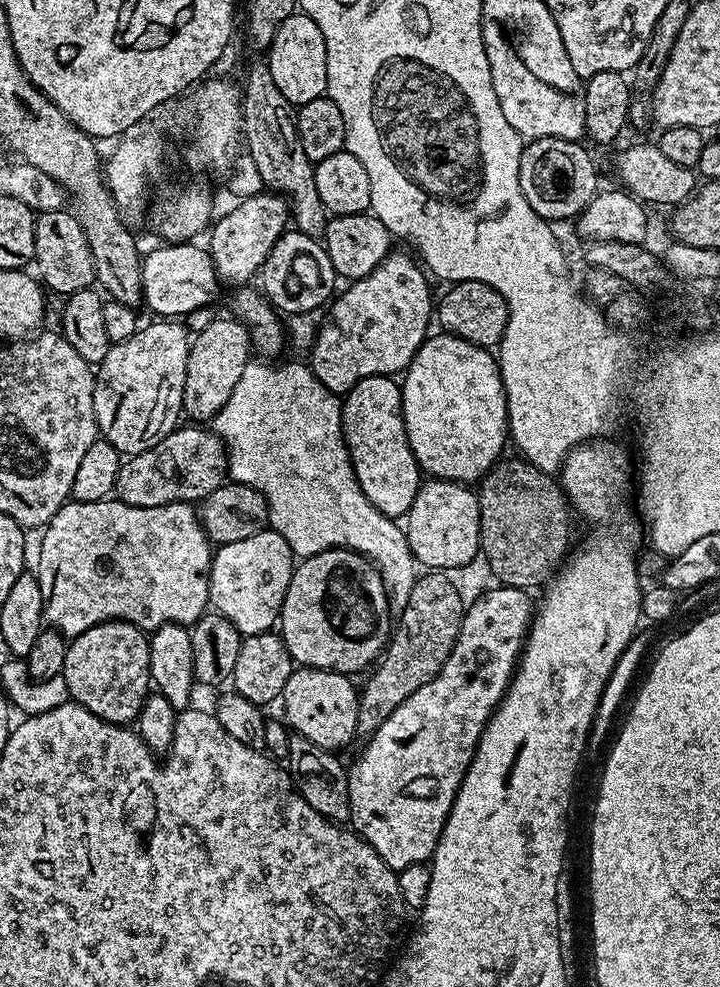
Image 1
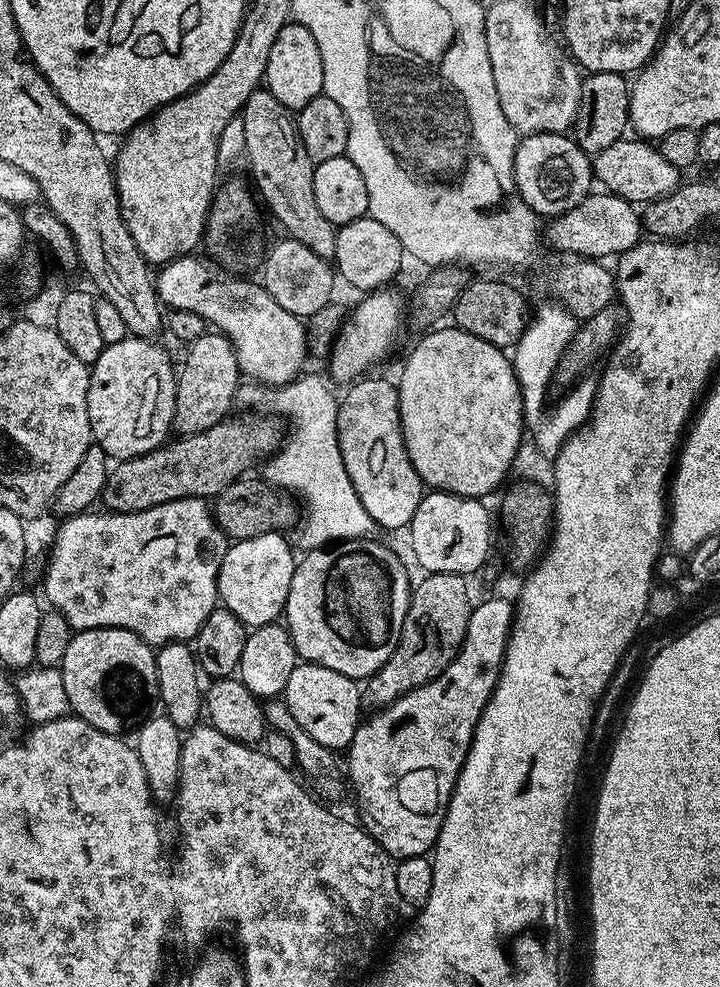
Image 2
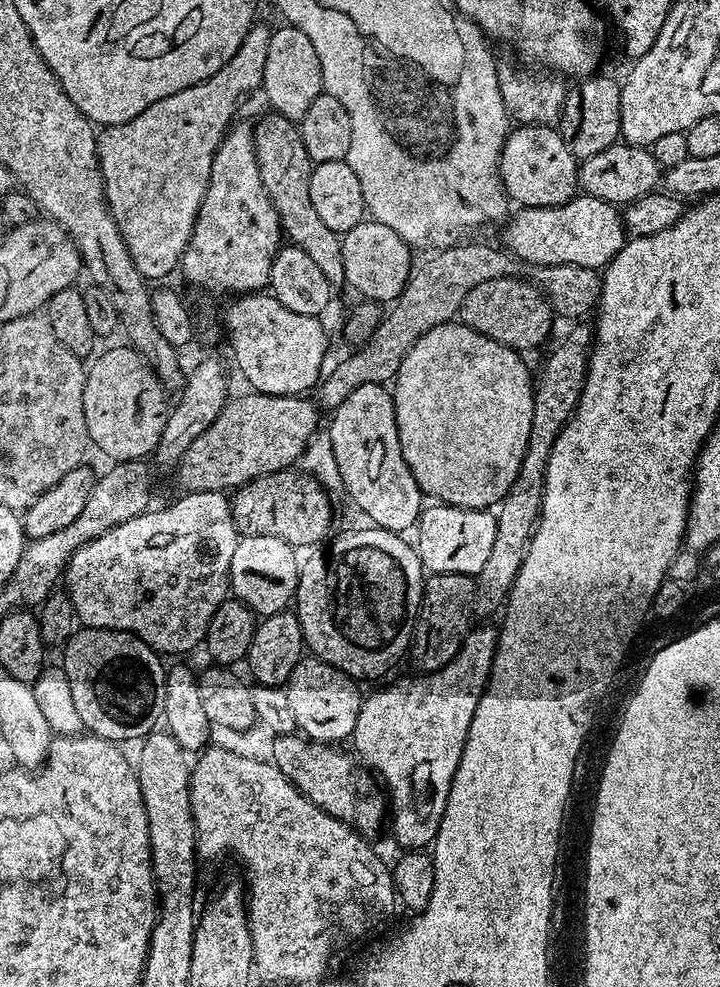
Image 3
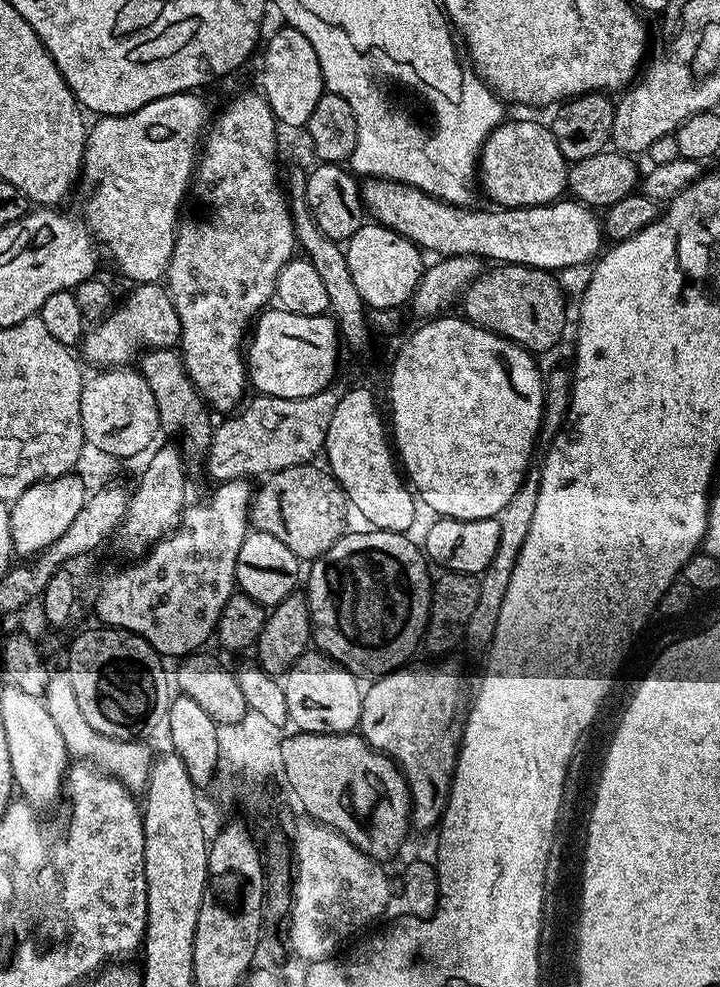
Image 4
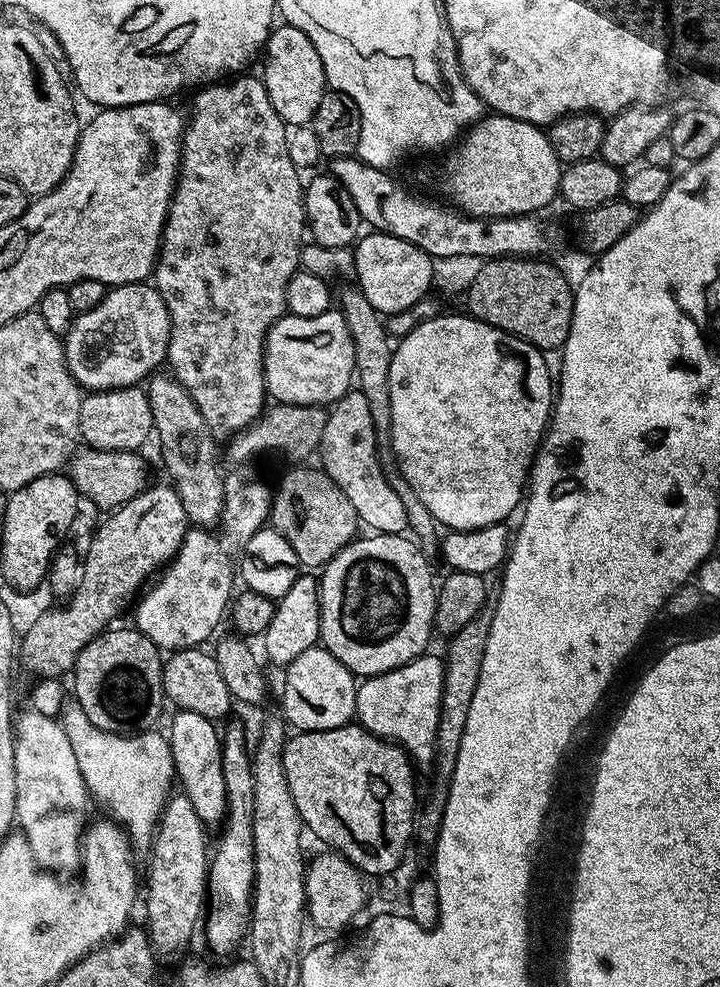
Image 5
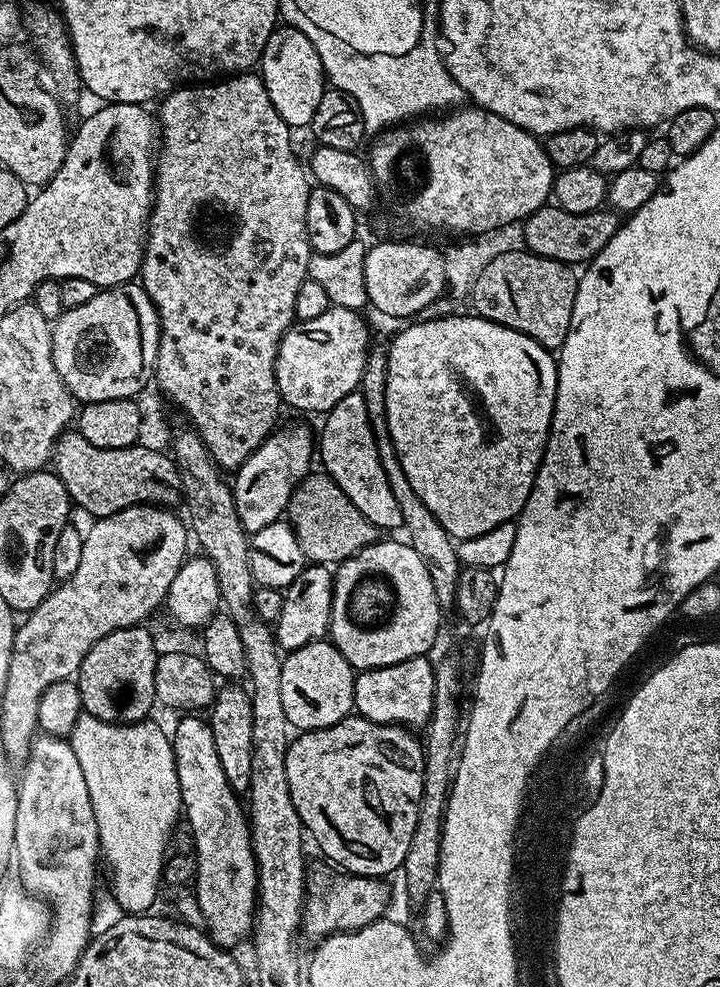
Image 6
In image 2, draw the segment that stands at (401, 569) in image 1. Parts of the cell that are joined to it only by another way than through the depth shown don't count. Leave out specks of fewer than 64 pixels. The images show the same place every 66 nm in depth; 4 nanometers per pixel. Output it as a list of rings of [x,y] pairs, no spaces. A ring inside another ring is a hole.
[[[301,374],[289,384],[279,386],[252,386],[249,392],[241,391],[238,396],[241,405],[253,404],[256,407],[253,409],[285,416],[292,427],[289,432],[287,429],[286,439],[263,465],[262,476],[273,488],[304,499],[308,517],[304,525],[302,520],[295,529],[295,543],[300,543],[304,550],[322,548],[341,540],[363,540],[371,537],[374,531],[370,514],[366,514],[366,506],[358,499],[358,490],[354,490],[350,474],[346,474],[342,450],[338,450],[337,393],[332,393],[333,385],[323,375],[308,375]]]

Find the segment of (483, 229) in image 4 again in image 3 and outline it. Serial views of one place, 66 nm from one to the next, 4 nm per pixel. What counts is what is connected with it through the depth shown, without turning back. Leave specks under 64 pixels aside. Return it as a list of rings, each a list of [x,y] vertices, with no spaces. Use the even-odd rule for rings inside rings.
[[[577,194],[565,204],[556,204],[552,208],[525,208],[519,209],[520,213],[513,215],[503,225],[503,247],[526,262],[540,264],[573,264],[574,266],[588,267],[603,270],[609,262],[624,249],[626,243],[626,229],[621,209],[610,202],[602,202],[602,198],[594,198]]]

